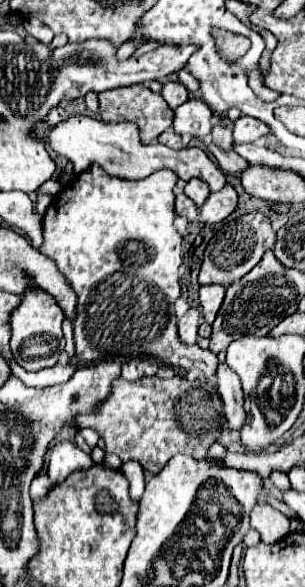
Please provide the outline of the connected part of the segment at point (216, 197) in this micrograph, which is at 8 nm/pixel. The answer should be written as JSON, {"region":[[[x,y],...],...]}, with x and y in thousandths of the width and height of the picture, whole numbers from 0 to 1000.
{"region":[[[741,313],[728,324],[695,327],[682,334],[682,341],[662,348],[656,378],[669,378],[669,382],[728,378],[748,365],[767,361],[774,348],[780,348],[780,330],[754,313]]]}

